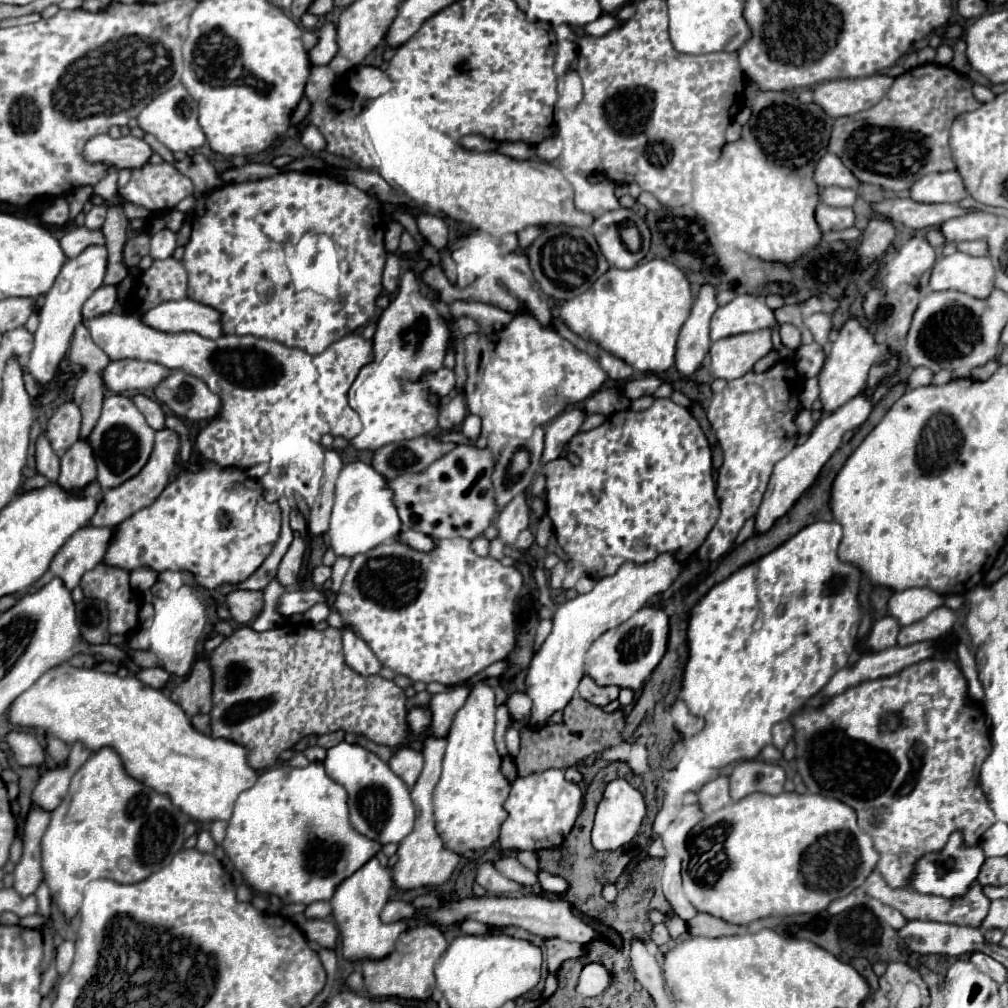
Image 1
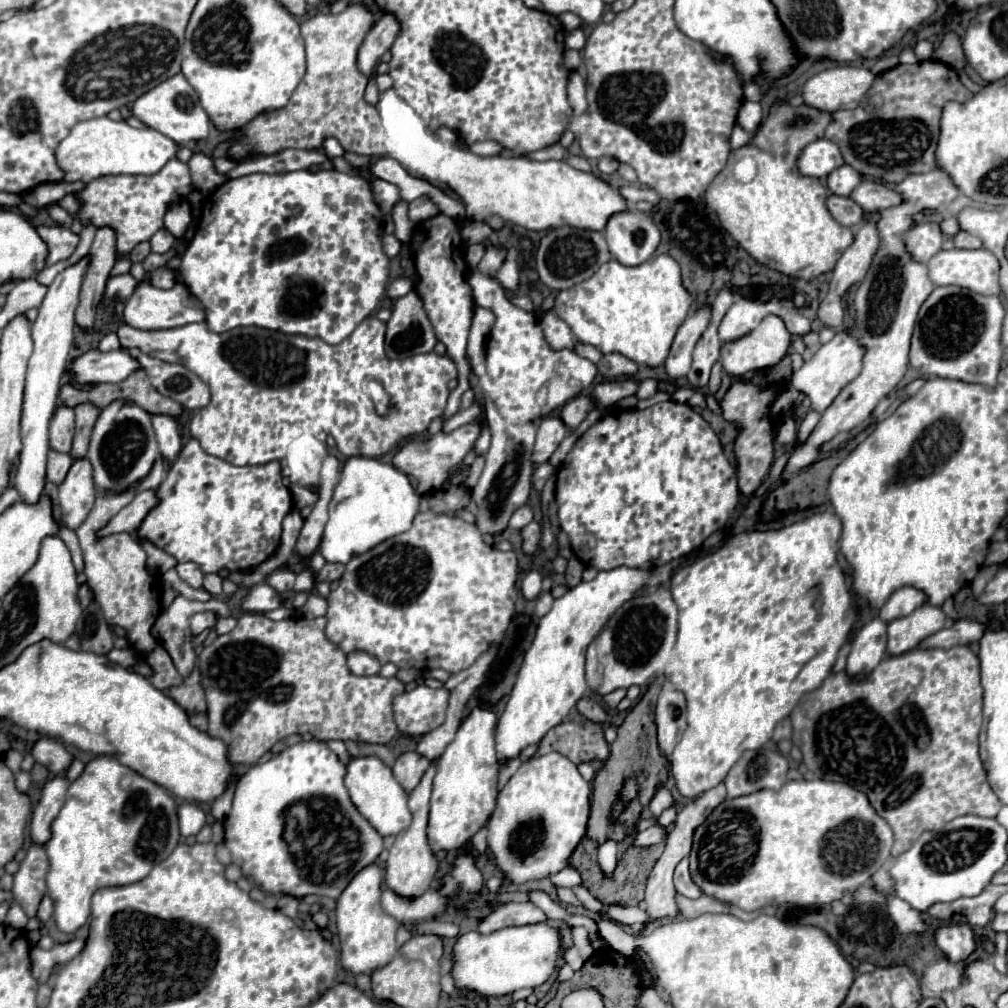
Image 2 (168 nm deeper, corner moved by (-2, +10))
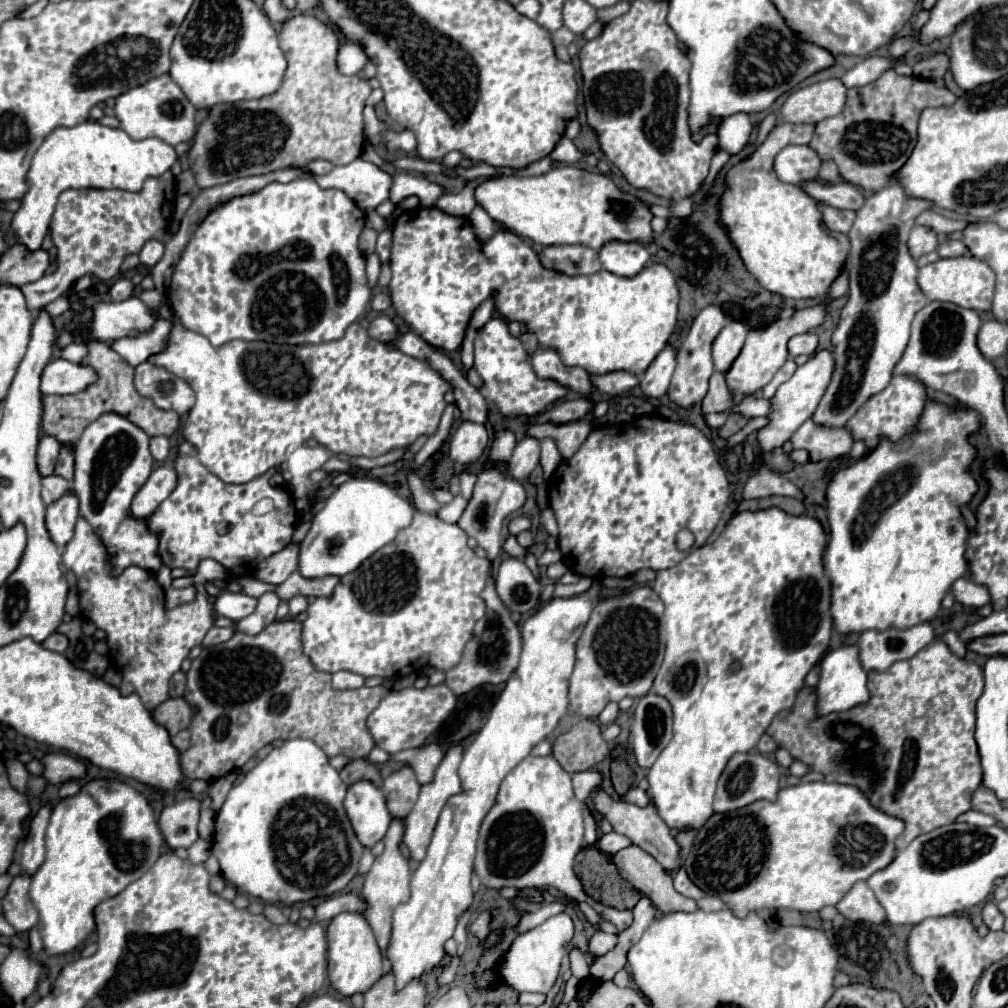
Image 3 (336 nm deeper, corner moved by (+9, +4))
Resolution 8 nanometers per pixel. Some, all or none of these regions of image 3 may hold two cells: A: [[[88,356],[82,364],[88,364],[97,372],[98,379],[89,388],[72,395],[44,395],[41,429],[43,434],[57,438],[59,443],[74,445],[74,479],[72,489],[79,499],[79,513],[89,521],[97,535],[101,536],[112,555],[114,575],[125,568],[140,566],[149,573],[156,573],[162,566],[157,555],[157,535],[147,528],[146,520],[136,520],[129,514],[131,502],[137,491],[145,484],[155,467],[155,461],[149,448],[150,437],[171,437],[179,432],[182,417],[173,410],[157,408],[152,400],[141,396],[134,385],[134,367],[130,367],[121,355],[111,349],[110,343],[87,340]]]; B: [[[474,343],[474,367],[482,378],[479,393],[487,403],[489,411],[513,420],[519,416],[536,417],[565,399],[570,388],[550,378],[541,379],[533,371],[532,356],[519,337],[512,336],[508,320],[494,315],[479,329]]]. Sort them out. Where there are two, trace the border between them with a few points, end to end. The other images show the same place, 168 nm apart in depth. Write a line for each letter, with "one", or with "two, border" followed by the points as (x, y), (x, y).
A: two, border (150, 436), (124, 415), (116, 411), (106, 411), (84, 428), (74, 444)
B: one

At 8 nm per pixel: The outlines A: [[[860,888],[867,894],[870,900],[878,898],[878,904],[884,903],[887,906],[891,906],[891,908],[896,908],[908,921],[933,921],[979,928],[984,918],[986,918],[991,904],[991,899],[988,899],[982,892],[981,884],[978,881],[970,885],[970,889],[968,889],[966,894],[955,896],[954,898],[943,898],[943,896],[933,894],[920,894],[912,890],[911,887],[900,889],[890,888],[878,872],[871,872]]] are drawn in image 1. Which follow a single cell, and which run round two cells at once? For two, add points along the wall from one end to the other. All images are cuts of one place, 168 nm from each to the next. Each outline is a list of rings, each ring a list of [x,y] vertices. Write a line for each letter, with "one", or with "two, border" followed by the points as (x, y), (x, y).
A: one

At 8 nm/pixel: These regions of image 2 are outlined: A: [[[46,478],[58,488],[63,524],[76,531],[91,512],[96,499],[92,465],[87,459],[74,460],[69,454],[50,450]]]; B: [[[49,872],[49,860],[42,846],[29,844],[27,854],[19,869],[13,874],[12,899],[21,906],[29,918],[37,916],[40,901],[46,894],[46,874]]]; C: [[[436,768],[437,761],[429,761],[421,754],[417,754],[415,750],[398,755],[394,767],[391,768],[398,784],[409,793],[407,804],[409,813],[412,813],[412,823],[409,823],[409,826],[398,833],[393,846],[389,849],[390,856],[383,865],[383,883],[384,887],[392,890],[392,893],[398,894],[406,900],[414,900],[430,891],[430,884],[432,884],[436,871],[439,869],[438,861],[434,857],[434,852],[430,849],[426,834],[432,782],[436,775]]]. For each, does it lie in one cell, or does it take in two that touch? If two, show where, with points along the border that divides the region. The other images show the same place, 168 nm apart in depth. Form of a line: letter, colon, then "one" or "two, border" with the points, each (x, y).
A: two, border (74, 460), (67, 473), (58, 486)
B: one
C: two, border (431, 761), (419, 782), (408, 792)

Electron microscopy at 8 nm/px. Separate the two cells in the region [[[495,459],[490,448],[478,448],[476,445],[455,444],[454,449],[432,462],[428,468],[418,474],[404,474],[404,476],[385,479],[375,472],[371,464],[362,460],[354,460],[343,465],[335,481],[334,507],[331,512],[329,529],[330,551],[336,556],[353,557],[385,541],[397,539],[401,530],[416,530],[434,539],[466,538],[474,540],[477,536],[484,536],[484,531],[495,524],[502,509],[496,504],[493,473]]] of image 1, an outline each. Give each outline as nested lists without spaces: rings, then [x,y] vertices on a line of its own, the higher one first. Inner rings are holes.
[[[455,444],[454,449],[443,453],[423,472],[387,479],[403,529],[423,532],[434,539],[460,537],[472,541],[477,536],[484,536],[484,531],[495,524],[502,512],[496,504],[494,468],[495,459],[490,448]]]
[[[354,460],[343,465],[335,481],[334,507],[329,529],[330,551],[336,556],[353,557],[385,541],[397,539],[403,530],[398,511],[393,506],[393,492],[387,487],[387,479],[375,472],[371,464]]]

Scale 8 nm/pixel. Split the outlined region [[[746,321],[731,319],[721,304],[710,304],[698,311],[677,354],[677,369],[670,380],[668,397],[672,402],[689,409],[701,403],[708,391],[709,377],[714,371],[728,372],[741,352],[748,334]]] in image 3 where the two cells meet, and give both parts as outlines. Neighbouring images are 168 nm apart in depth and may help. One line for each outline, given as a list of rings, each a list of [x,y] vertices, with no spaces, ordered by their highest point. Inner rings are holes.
[[[710,304],[698,311],[690,330],[685,335],[685,340],[677,354],[677,369],[674,369],[673,379],[670,380],[668,397],[672,402],[689,409],[701,403],[708,391],[709,377],[714,372],[712,359],[712,343],[719,332],[730,321],[730,317],[725,313],[721,304]]]
[[[730,319],[712,343],[714,371],[728,372],[733,360],[741,352],[748,334],[746,321]]]

